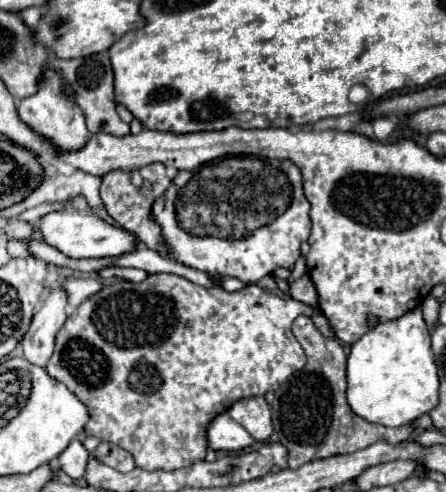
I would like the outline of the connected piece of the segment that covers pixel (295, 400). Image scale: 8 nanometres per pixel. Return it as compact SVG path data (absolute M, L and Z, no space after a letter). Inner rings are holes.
M297 317L293 323L293 335L301 343L307 363L301 369L301 375L289 377L277 391L273 409L273 429L279 441L289 451L289 469L297 469L305 461L313 461L313 457L331 457L341 453L353 453L365 449L377 441L387 443L403 443L415 431L413 425L401 425L395 429L373 425L361 417L357 417L345 399L345 353L339 341L327 339L317 333L317 327L309 317Z

